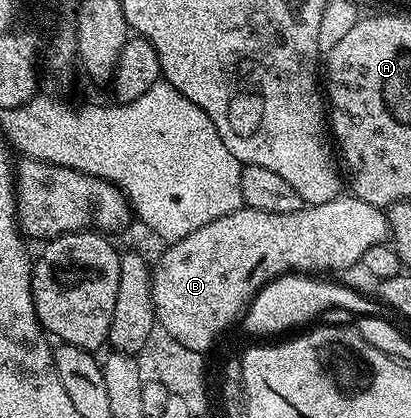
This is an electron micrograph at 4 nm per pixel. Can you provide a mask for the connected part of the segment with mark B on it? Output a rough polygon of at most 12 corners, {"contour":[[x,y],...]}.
{"contour":[[353,195],[241,208],[173,242],[157,324],[205,354],[282,274],[336,275],[390,241]]}

